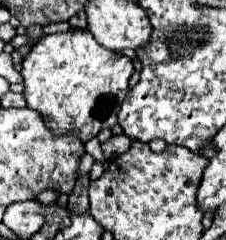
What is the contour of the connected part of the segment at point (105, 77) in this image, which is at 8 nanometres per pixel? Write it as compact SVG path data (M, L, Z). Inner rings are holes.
M70 28L66 32L42 36L22 62L28 108L38 110L54 134L72 132L80 136L82 142L96 136L100 128L112 128L116 124L132 74L132 60L98 44L86 28ZM86 126L94 126L94 132L88 132Z

